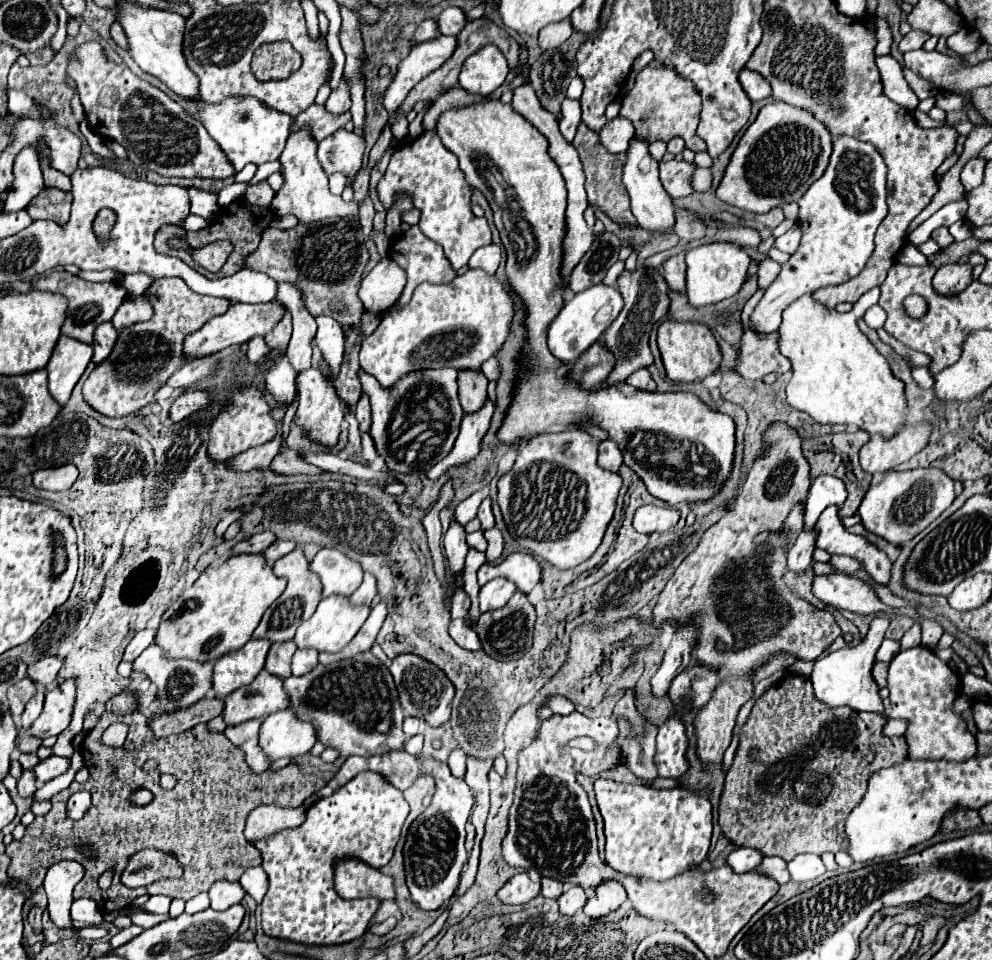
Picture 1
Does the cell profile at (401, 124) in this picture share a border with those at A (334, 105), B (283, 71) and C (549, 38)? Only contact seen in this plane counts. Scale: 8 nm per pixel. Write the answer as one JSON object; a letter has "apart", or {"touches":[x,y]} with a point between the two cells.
{"A":"apart","B":"apart","C":"apart"}

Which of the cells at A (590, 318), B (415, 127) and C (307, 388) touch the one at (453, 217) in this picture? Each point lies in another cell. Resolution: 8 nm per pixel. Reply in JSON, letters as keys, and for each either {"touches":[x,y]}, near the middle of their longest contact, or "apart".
{"A":"apart","B":{"touches":[416,136]},"C":"apart"}

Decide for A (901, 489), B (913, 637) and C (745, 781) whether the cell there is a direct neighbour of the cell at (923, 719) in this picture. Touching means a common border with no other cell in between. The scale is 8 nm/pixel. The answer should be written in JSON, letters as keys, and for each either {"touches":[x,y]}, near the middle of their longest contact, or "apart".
{"A":"apart","B":{"touches":[911,647]},"C":{"touches":[906,745]}}

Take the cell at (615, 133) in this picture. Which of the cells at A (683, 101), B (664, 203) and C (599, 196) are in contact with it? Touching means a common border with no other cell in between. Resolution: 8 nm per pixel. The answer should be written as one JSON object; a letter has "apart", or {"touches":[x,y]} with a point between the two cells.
{"A":{"touches":[631,122]},"B":{"touches":[628,144]},"C":{"touches":[606,148]}}

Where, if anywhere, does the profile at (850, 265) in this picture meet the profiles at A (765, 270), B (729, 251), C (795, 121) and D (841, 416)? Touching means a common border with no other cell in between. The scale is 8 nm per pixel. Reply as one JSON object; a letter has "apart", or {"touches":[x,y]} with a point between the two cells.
{"A":{"touches":[773,279]},"B":"apart","C":{"touches":[823,171]},"D":{"touches":[790,304]}}

